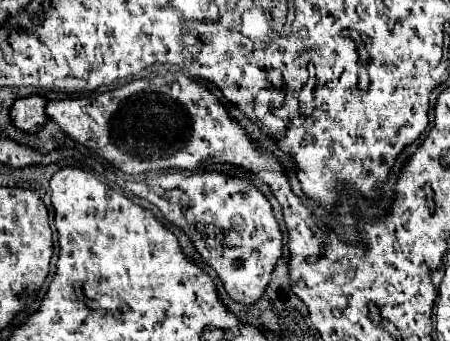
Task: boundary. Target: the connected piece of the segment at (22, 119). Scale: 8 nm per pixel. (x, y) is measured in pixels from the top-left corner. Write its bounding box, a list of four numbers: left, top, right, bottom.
[11,95,49,133]

